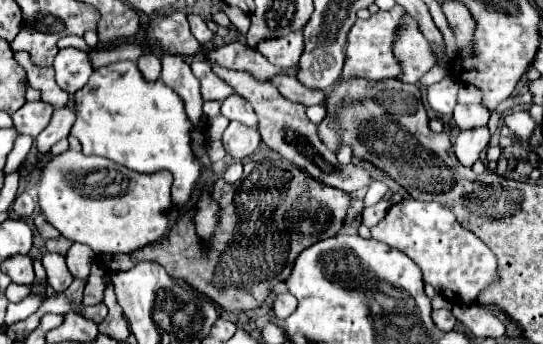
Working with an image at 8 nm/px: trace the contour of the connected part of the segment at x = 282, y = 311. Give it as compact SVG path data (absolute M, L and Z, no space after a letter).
M279 294L275 298L273 304L273 312L277 318L281 318L281 320L285 320L287 316L291 316L293 312L295 312L295 308L297 308L297 300L295 300L295 296L293 294Z

